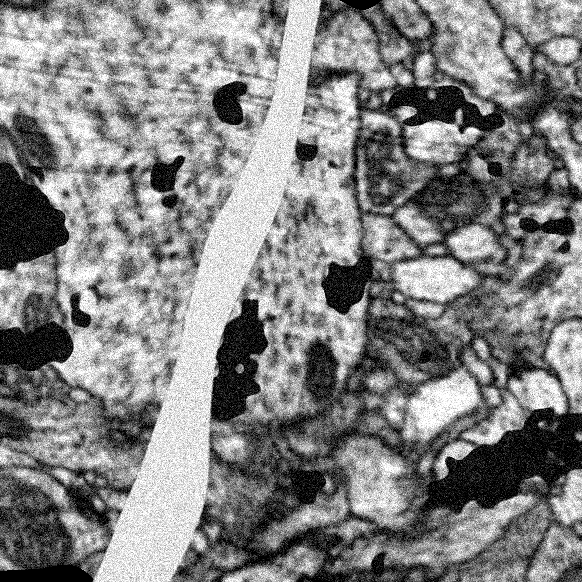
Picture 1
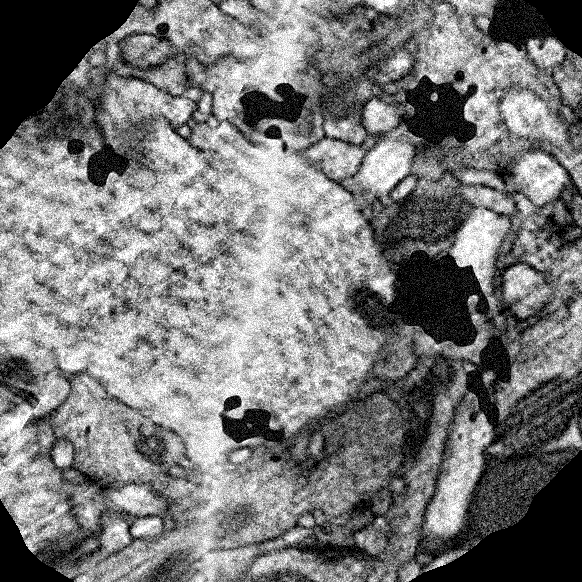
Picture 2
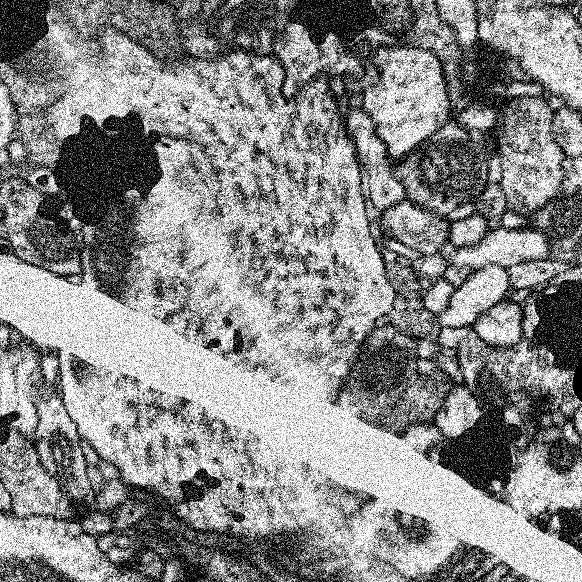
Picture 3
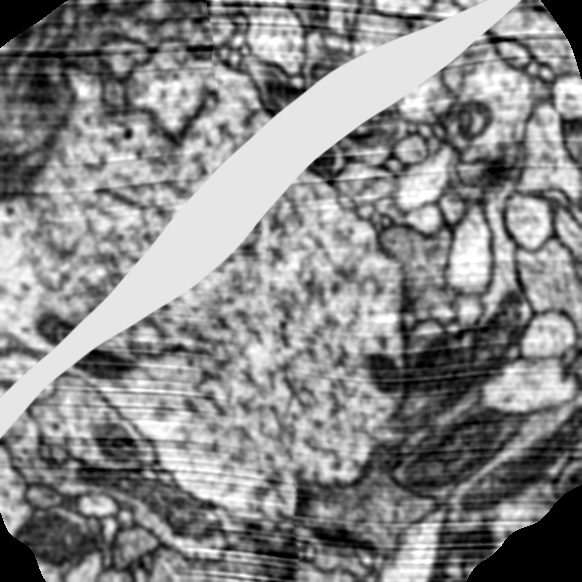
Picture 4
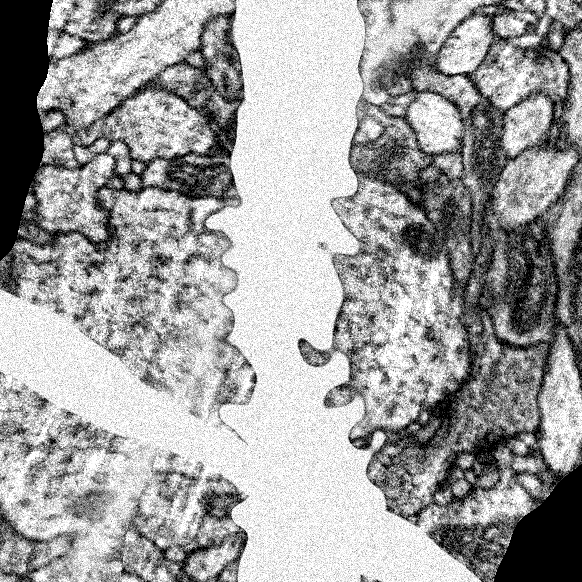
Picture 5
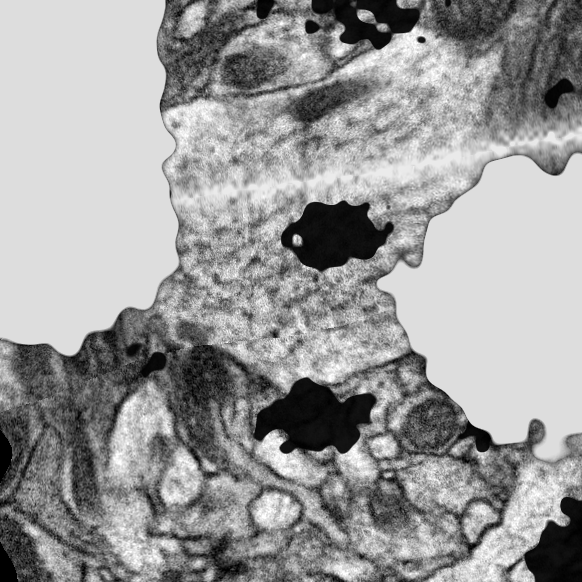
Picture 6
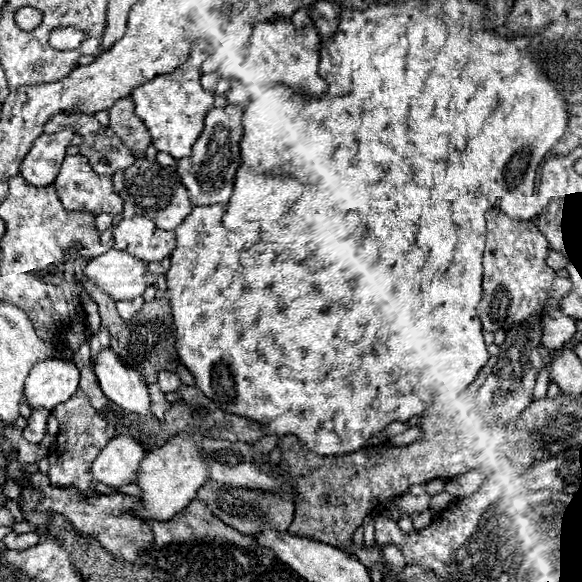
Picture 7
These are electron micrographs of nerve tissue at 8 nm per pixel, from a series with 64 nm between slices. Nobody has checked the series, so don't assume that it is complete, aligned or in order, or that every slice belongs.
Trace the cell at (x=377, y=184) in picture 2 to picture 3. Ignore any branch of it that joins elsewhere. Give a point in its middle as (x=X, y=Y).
(x=509, y=248)

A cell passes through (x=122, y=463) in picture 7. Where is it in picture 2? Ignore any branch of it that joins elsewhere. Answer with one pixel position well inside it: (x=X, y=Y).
(x=523, y=291)

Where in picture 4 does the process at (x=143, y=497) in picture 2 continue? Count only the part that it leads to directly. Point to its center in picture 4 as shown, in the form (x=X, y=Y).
(x=101, y=506)

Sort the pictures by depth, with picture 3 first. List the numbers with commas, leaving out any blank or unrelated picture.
3, 6, 4, 5, 7, 1, 2

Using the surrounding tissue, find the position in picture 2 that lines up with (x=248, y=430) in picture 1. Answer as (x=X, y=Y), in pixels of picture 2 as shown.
(x=355, y=403)

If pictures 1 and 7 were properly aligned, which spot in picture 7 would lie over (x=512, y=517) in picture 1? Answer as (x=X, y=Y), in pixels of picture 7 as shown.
(x=98, y=527)

